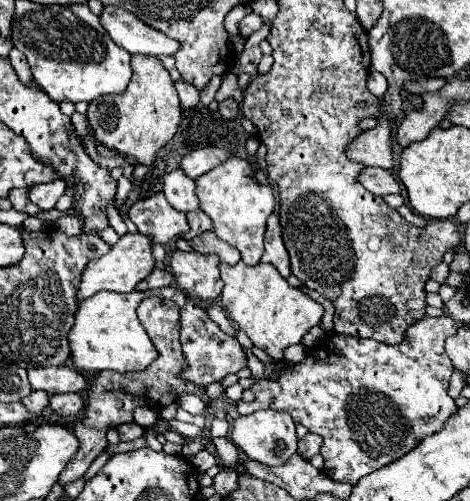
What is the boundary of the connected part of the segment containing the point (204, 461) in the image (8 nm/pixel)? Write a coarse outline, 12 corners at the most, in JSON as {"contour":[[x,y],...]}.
{"contour":[[207,448],[193,456],[199,472],[215,466],[215,456]]}

